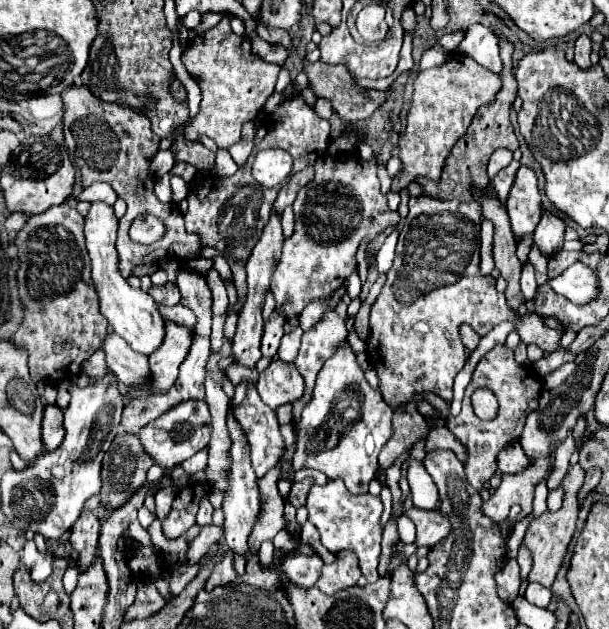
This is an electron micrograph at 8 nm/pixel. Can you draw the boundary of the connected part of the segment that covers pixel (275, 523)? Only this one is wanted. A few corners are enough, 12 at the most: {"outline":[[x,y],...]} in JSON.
{"outline":[[279,460],[259,484],[261,510],[249,534],[249,552],[285,528],[285,500],[277,490]]}

